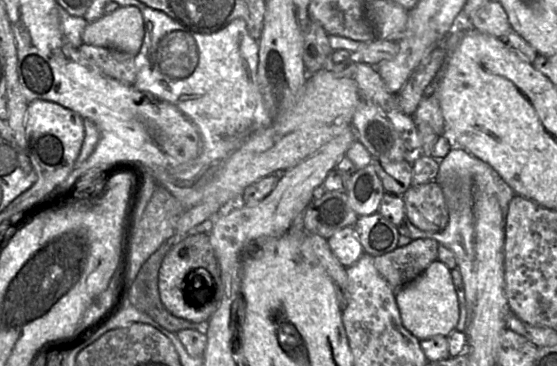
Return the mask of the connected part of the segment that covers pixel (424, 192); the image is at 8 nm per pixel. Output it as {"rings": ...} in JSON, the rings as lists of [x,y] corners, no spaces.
{"rings":[[[429,183],[411,185],[402,195],[406,219],[420,230],[442,231],[448,224],[449,214],[440,185]]]}

